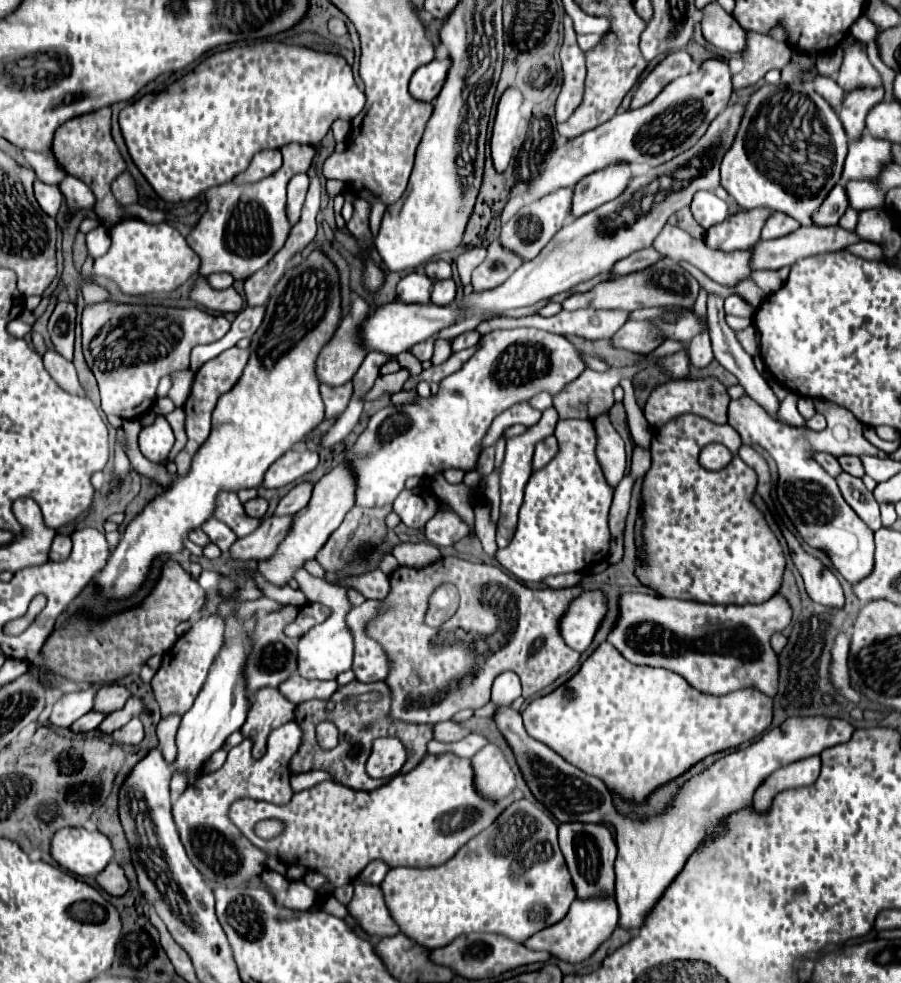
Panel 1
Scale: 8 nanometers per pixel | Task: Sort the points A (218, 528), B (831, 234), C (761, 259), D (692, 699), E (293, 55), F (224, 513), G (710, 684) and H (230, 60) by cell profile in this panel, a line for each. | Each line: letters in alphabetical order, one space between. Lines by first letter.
A
B C
D
E H
F
G

